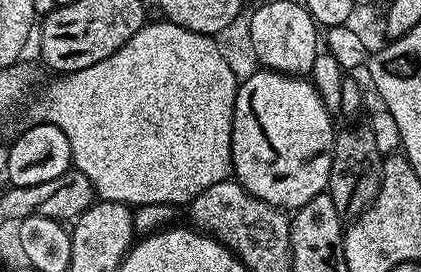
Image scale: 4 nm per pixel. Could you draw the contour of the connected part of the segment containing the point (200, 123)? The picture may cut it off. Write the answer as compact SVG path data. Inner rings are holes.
M153 20L146 21L143 28L139 28L139 32L135 32L135 36L131 36L131 40L127 40L127 44L123 44L123 48L119 48L119 52L115 52L111 56L107 56L107 60L99 60L99 64L91 64L91 68L83 68L77 70L74 74L66 74L64 76L54 77L54 82L46 88L41 94L41 99L33 106L34 119L37 122L50 122L55 124L55 128L63 131L63 136L67 136L67 144L71 144L71 156L73 157L73 166L79 172L83 172L83 176L87 176L87 180L93 182L93 192L98 199L106 202L121 202L123 205L130 208L138 208L137 206L181 206L191 203L195 200L195 196L199 196L199 192L207 192L207 188L211 188L211 184L219 184L226 181L230 177L233 161L231 160L231 132L233 131L233 109L235 108L235 96L237 95L237 88L239 85L239 77L233 71L231 63L225 59L223 51L217 47L218 39L216 37L200 34L199 32L191 32L187 28L183 28L179 24L170 22L168 20L160 20L161 22L153 22Z

